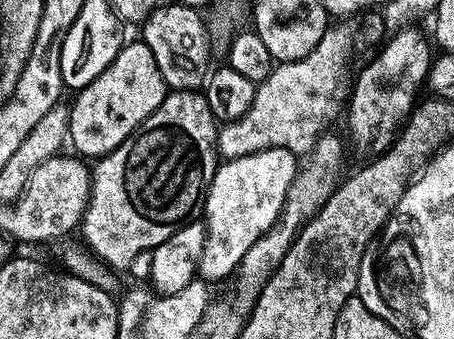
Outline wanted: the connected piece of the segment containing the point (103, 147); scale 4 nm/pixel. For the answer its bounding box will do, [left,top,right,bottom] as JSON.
[68,40,165,160]

